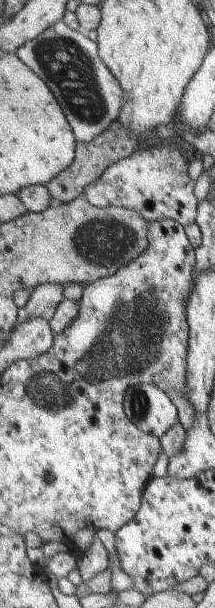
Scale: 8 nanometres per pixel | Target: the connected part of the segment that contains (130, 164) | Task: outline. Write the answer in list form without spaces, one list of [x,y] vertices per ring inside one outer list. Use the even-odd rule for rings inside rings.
[[[157,142],[109,167],[81,194],[96,208],[129,208],[149,222],[171,219],[186,228],[197,221],[199,204],[195,196],[197,181],[189,176],[189,164],[187,154],[175,144]]]

